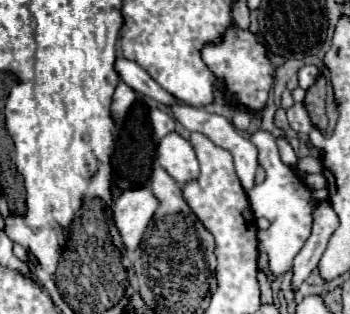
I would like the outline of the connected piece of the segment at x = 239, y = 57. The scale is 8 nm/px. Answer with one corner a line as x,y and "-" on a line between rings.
232,26
226,30
222,44
210,44
202,50
202,58
208,64
208,68
226,84
226,90
232,94
232,100
240,106
246,106
248,110
262,110
268,92
274,82
274,66
266,58
266,50
262,44
258,44
256,36
248,30
240,30
238,26

